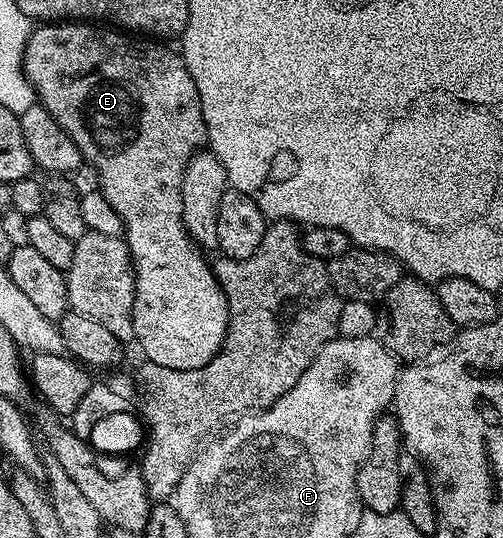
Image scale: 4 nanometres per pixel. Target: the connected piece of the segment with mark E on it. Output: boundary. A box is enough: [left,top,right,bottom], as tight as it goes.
[25,23,229,369]

